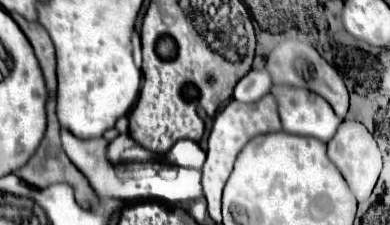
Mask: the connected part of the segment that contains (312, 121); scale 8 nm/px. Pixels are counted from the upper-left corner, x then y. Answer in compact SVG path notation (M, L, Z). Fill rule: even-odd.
M274 85L274 97L278 97L278 111L282 119L282 131L294 135L310 135L320 141L334 137L342 119L334 109L310 91Z

